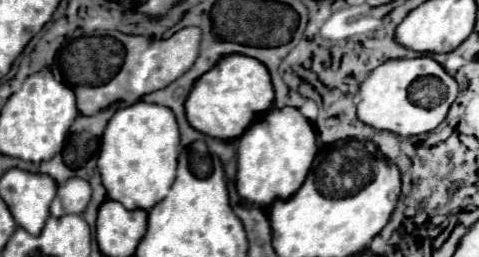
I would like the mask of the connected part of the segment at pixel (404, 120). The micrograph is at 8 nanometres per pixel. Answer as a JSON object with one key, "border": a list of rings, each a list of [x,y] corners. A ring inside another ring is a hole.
{"border":[[[431,56],[395,58],[377,66],[361,82],[357,94],[357,116],[361,122],[377,130],[389,130],[399,136],[417,136],[431,132],[445,120],[457,94],[459,86],[455,78],[449,76]]]}

